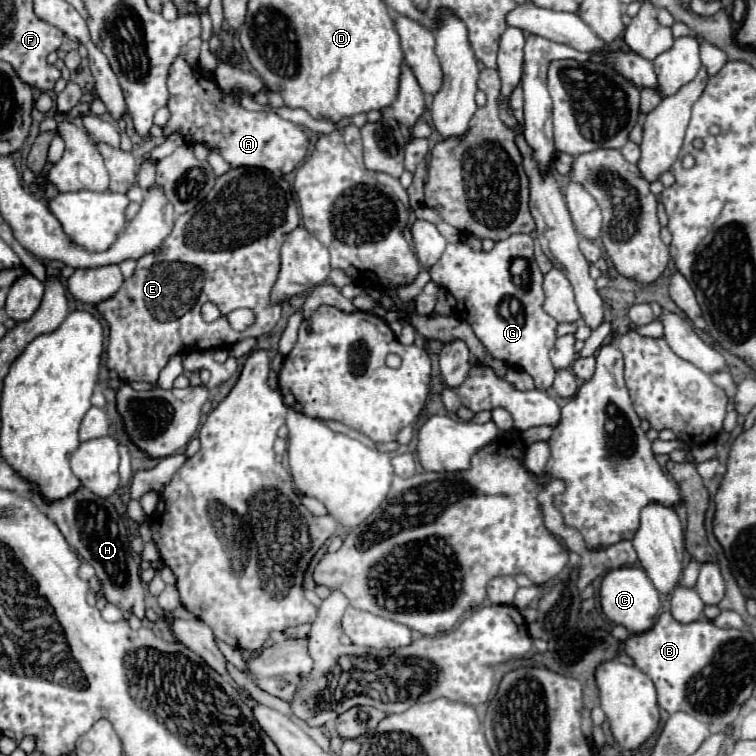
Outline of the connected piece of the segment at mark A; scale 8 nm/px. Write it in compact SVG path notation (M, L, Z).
M180 56L172 68L170 68L170 120L164 126L164 136L170 136L172 132L180 132L186 142L202 142L208 148L218 148L220 154L232 164L232 168L238 166L256 166L256 168L266 168L270 172L280 170L282 174L288 174L296 168L309 153L308 138L302 135L302 132L292 122L280 117L272 112L248 112L244 110L238 100L240 96L236 94L224 94L220 92L218 84L210 78L202 78L198 72L194 72L184 58Z

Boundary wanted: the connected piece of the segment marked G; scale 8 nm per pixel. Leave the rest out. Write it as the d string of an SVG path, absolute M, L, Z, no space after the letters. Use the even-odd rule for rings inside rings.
M514 234L500 240L490 252L472 250L464 242L448 244L442 258L430 268L430 278L456 298L456 312L474 328L474 334L494 358L528 372L540 390L552 386L556 370L548 354L558 338L558 322L542 310L542 274L534 262L534 242L530 234ZM516 258L528 262L530 280L526 286L514 284L514 276L510 274L510 266Z

